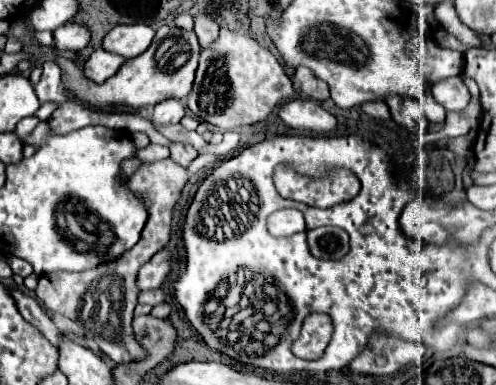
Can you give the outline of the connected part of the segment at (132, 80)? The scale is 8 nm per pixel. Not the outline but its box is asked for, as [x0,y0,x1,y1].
[55,25,201,109]

